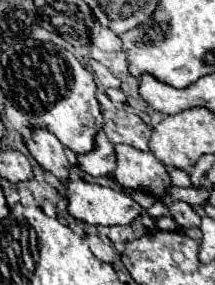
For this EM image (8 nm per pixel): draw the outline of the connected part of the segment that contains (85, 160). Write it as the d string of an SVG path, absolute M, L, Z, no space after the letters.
M104 132L96 134L96 146L88 154L76 154L80 170L90 176L110 176L116 168L116 154L114 146L108 142Z

